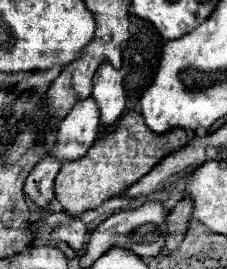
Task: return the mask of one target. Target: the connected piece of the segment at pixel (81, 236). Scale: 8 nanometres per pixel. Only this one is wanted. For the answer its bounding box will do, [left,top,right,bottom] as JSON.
[55,218,87,250]

